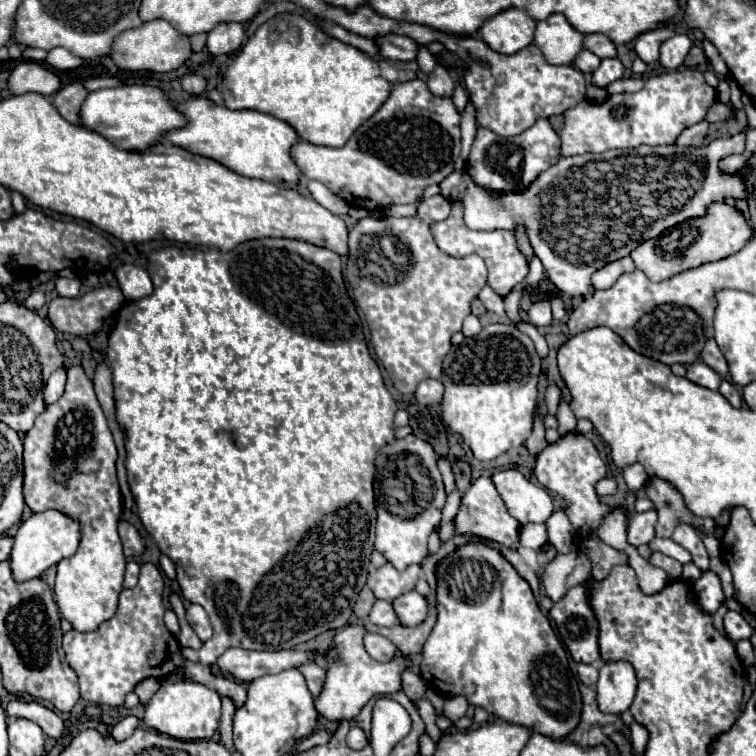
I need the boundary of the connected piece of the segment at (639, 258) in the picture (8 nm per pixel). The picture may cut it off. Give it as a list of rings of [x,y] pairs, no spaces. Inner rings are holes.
[[[724,202],[712,204],[708,208],[708,214],[704,218],[688,220],[686,224],[682,224],[680,228],[676,228],[676,232],[678,232],[678,236],[674,240],[670,238],[670,234],[672,234],[672,230],[670,230],[670,232],[666,232],[666,234],[662,234],[658,238],[642,242],[638,248],[634,248],[630,252],[636,268],[640,268],[652,282],[662,282],[662,280],[672,278],[674,274],[680,274],[680,272],[690,270],[690,268],[696,268],[700,264],[722,260],[722,258],[726,258],[726,256],[742,250],[744,244],[752,236],[752,230],[746,224],[746,220],[742,218],[742,214],[736,208],[732,208],[732,206],[724,204]],[[686,234],[694,236],[688,246],[686,246],[686,240],[684,240],[684,244],[680,244],[682,236],[686,238]],[[664,238],[666,238],[666,242],[664,242]]]

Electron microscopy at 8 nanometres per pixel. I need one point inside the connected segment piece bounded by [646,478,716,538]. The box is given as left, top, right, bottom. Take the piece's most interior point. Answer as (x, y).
(672, 510)

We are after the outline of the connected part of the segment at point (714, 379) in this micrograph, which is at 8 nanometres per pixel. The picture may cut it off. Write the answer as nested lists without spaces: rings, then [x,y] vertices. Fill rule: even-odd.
[[[696,360],[694,364],[688,366],[686,378],[698,386],[704,386],[710,390],[718,390],[718,386],[720,386],[720,376],[710,366],[706,366],[702,360]]]

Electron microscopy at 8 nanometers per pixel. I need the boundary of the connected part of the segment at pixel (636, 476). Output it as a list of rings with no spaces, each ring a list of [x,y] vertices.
[[[632,464],[628,468],[628,488],[630,490],[634,490],[634,492],[642,490],[646,486],[646,480],[648,480],[648,474],[642,464]]]

